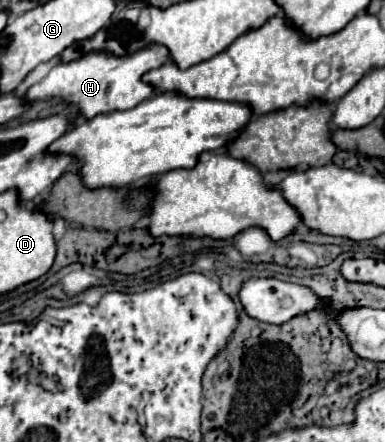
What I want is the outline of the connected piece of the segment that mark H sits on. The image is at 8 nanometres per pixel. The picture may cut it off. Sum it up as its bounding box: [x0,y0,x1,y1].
[23,45,169,119]

